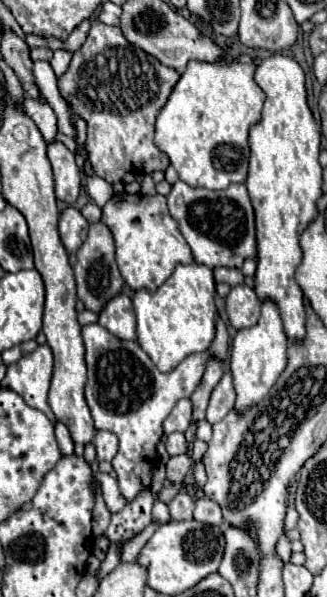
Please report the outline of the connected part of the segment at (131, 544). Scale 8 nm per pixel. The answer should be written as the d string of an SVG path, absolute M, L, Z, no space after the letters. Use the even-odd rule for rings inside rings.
M151 521L141 533L137 533L137 535L133 535L131 539L127 539L127 541L123 541L121 545L119 545L119 555L121 555L121 561L123 563L129 563L129 561L135 561L137 559L137 555L139 555L139 551L143 549L143 545L149 541L149 537L157 531L157 527L159 527L159 523L157 521Z

